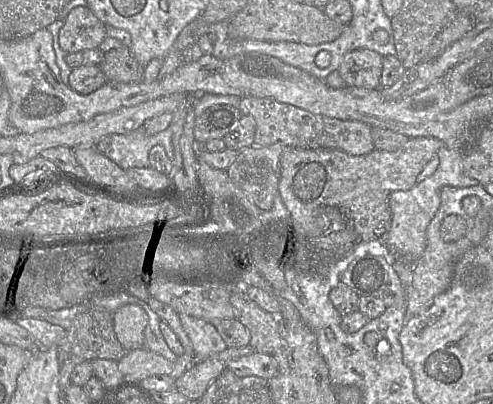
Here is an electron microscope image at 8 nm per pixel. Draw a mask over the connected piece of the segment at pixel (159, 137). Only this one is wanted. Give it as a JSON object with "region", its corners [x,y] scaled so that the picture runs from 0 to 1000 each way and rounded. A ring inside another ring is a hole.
{"region":[[[292,309],[260,332],[229,332],[225,356],[209,381],[249,421],[302,413],[302,376],[316,361],[333,366],[337,386],[351,396],[347,309],[312,334],[294,327]]]}

